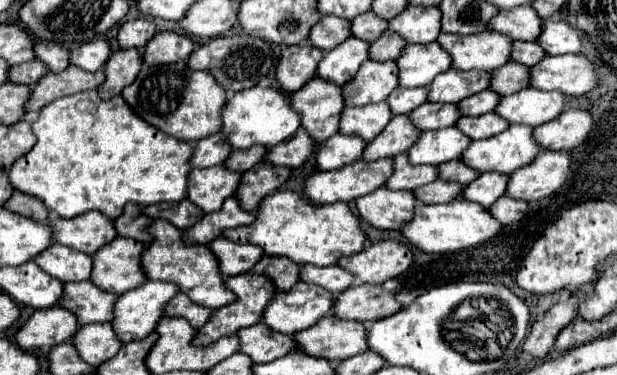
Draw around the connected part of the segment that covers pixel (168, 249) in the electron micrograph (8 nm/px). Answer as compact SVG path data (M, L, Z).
M163 219L153 221L147 227L147 233L153 237L153 241L145 247L141 255L141 267L147 279L175 283L179 291L189 295L193 303L199 303L207 309L219 309L227 303L233 303L235 295L225 287L225 279L219 273L219 265L205 245L185 245L181 239L181 231Z

